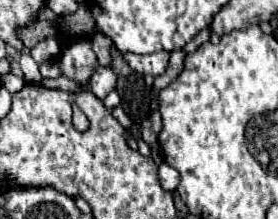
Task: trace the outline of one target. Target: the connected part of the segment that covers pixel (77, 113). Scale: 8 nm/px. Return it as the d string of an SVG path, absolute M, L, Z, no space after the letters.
M73 106L72 123L74 124L74 127L80 132L84 132L90 127L88 119L77 106Z

